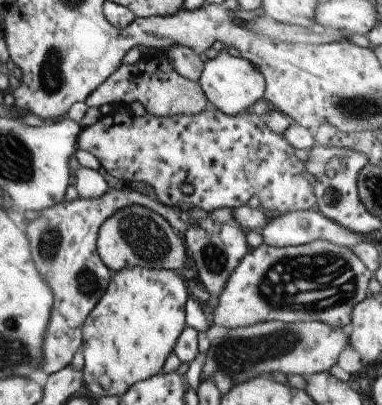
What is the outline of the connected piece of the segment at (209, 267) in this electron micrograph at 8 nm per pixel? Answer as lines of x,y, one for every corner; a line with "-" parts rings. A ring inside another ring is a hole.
207,219
201,225
187,229
183,239
186,253
189,256
190,264
194,268
195,274
199,276
206,290
211,295
217,295
218,297
223,293
225,283
229,281
229,277
231,277
237,265
240,264
241,259
251,249
247,243
244,229
233,220
221,223

